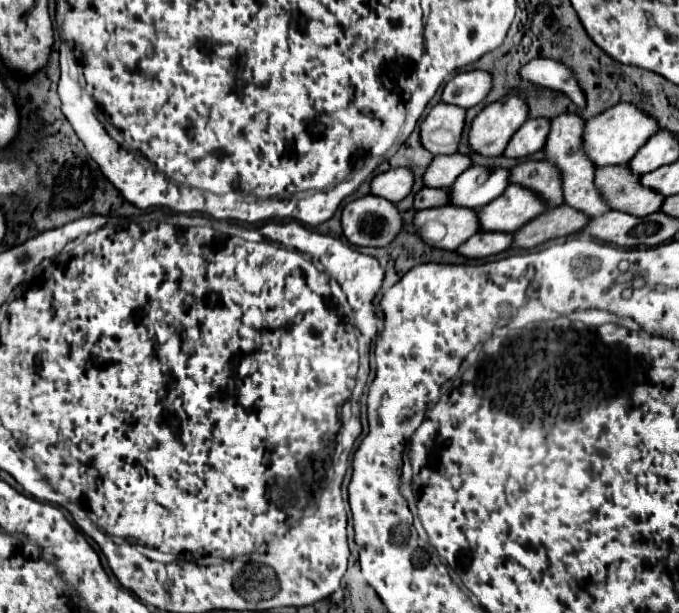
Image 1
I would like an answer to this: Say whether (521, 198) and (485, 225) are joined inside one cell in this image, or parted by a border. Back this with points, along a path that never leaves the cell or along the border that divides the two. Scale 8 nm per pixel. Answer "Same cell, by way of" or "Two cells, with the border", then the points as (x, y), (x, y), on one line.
Same cell, by way of (505, 211)

